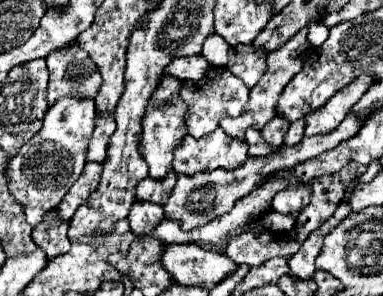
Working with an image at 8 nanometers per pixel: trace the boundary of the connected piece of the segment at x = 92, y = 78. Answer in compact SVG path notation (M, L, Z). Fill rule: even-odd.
M76 42L62 50L50 52L46 56L50 70L48 84L48 106L52 106L62 96L82 96L94 100L98 96L98 88L102 84L102 76L94 66L94 60L78 48Z

